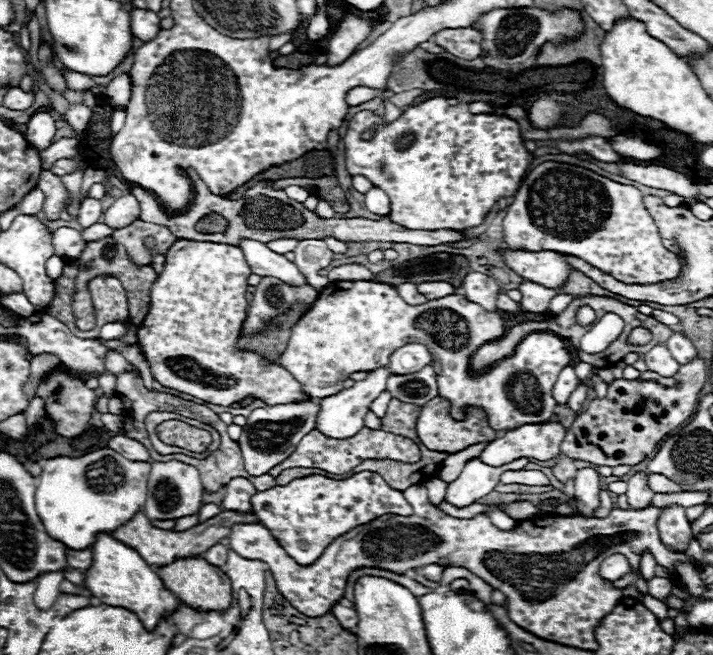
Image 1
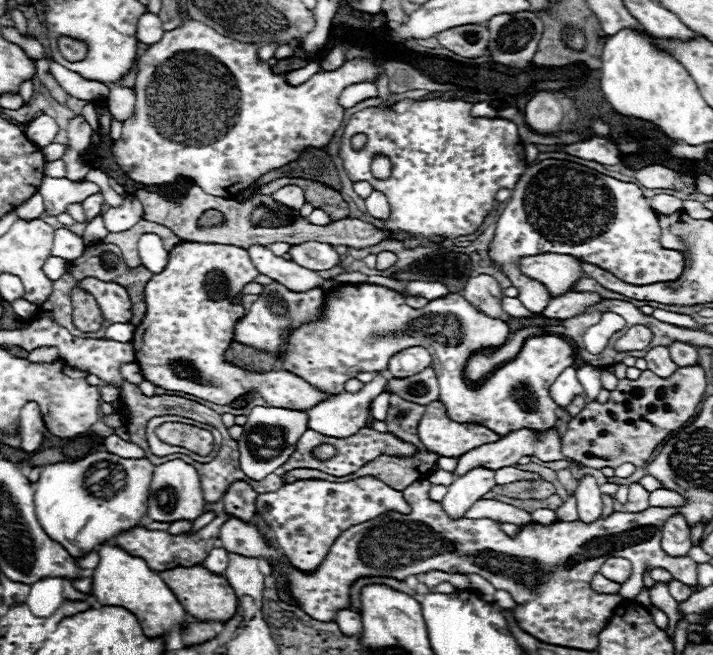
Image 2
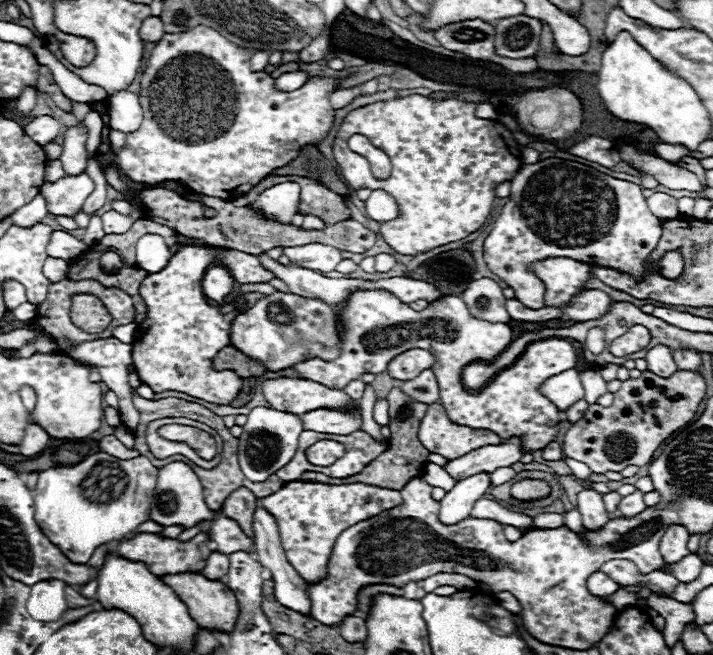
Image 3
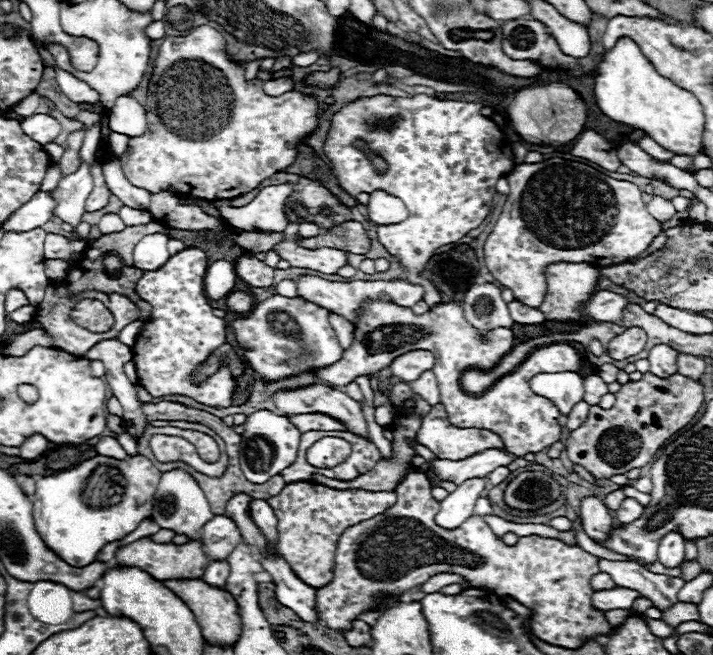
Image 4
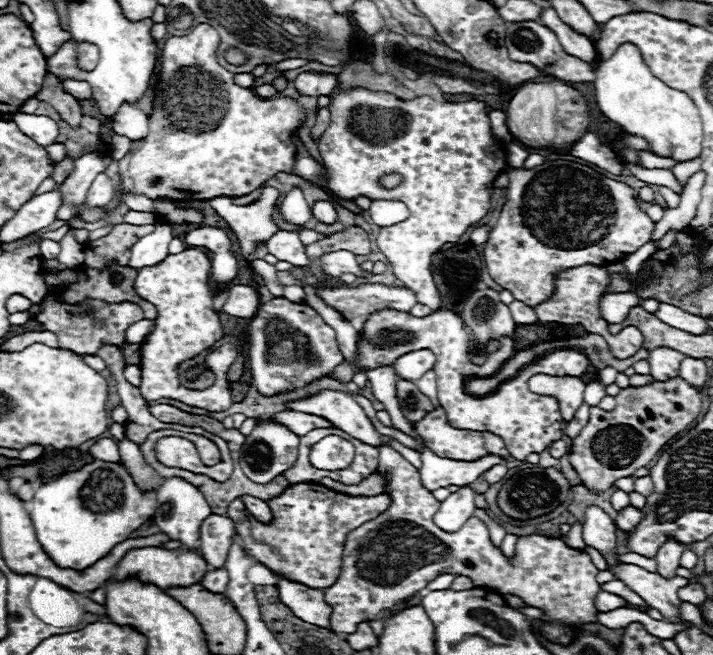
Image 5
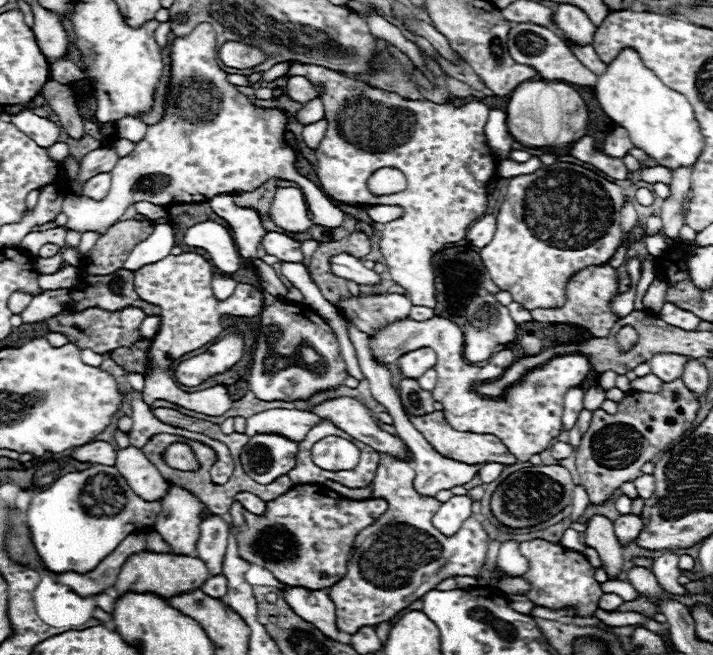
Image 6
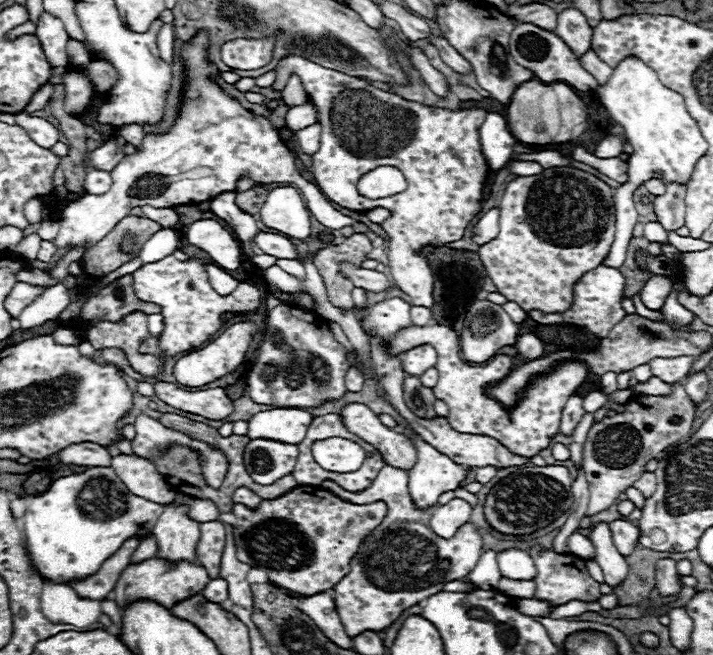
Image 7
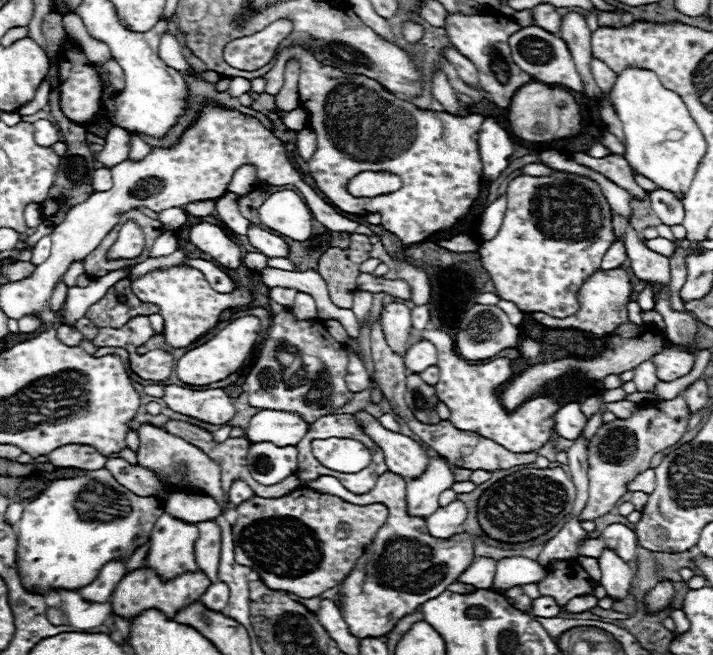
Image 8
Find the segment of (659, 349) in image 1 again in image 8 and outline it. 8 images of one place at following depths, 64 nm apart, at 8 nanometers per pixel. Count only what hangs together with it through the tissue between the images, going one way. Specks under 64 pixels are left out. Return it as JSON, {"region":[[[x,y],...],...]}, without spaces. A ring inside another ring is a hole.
{"region":[[[666,348],[664,352],[654,356],[654,362],[658,368],[658,378],[662,382],[672,382],[686,376],[692,370],[694,356],[676,348]]]}

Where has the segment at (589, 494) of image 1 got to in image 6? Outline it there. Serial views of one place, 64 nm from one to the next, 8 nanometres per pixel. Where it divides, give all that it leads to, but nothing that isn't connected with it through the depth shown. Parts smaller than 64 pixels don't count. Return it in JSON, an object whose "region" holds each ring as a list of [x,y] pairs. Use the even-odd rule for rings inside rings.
{"region":[[[594,516],[588,522],[588,530],[584,534],[584,542],[594,548],[602,560],[602,568],[606,570],[608,578],[614,580],[618,574],[624,572],[624,558],[620,544],[614,536],[614,526],[604,516]]]}

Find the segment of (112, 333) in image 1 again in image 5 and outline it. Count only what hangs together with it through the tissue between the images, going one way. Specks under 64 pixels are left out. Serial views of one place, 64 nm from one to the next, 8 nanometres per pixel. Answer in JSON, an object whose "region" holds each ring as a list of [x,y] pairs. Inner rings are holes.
{"region":[[[144,318],[144,320],[136,322],[136,324],[132,324],[132,328],[128,328],[128,332],[126,332],[126,342],[128,342],[128,344],[144,342],[146,336],[148,336],[152,330],[154,330],[154,320]]]}

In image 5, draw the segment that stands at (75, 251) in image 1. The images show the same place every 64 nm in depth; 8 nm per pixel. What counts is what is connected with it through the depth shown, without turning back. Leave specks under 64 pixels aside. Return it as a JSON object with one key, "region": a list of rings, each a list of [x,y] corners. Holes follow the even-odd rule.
{"region":[[[44,240],[42,244],[40,244],[40,256],[42,258],[58,258],[58,254],[60,254],[60,244],[58,242],[52,242],[52,240]]]}

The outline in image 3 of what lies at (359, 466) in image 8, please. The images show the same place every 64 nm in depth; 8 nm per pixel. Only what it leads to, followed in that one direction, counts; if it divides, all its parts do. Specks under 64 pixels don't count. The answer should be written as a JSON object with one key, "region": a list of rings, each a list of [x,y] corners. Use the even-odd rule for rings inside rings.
{"region":[[[318,440],[316,444],[312,444],[306,450],[306,456],[308,456],[308,460],[314,466],[330,466],[338,458],[342,458],[344,452],[346,452],[344,450],[344,444],[340,444],[340,442],[334,442],[334,440]]]}

